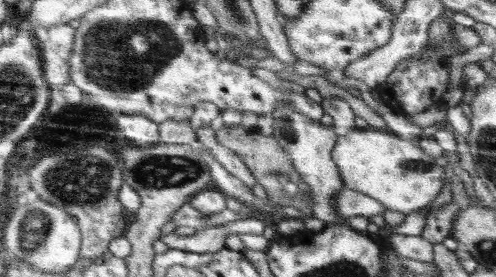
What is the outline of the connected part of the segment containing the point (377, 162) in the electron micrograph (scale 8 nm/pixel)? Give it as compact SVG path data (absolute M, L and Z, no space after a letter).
M366 127L365 129L354 129L346 135L337 136L337 140L331 158L338 166L343 185L348 189L354 189L377 199L392 211L409 214L428 207L433 199L440 193L444 185L444 166L436 165L433 157L426 154L414 141L401 139L398 134L386 129Z

